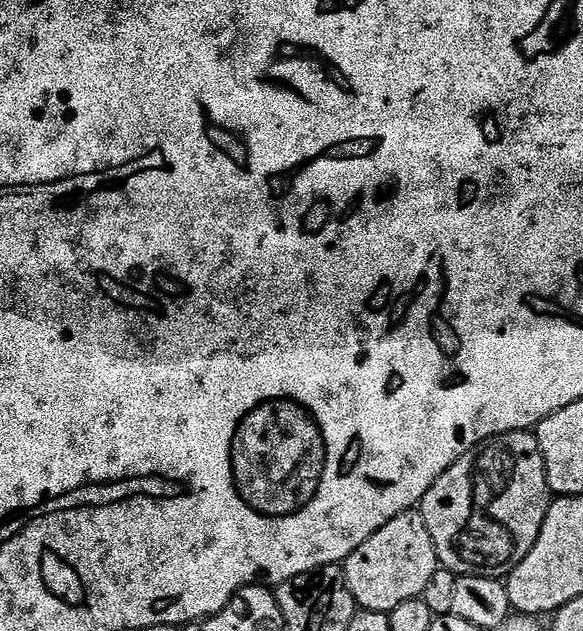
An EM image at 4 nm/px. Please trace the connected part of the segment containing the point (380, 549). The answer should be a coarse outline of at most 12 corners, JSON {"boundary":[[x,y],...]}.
{"boundary":[[417,512],[395,520],[343,563],[365,612],[422,597],[438,568]]}

